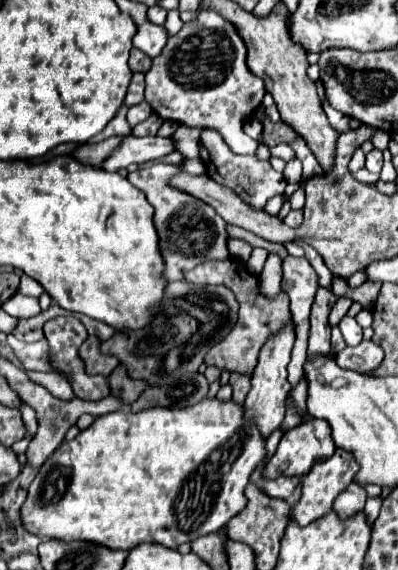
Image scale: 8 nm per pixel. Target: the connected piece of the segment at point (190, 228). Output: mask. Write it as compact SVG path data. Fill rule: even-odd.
M159 161L127 175L129 183L141 189L147 201L155 207L153 221L159 235L159 251L165 263L163 279L167 283L183 279L187 271L195 269L197 265L205 261L225 261L231 257L229 247L227 247L227 241L229 241L227 223L223 221L223 217L219 217L219 213L205 201L171 185L171 179L179 175L181 171L183 171L181 163L173 165L173 163Z

